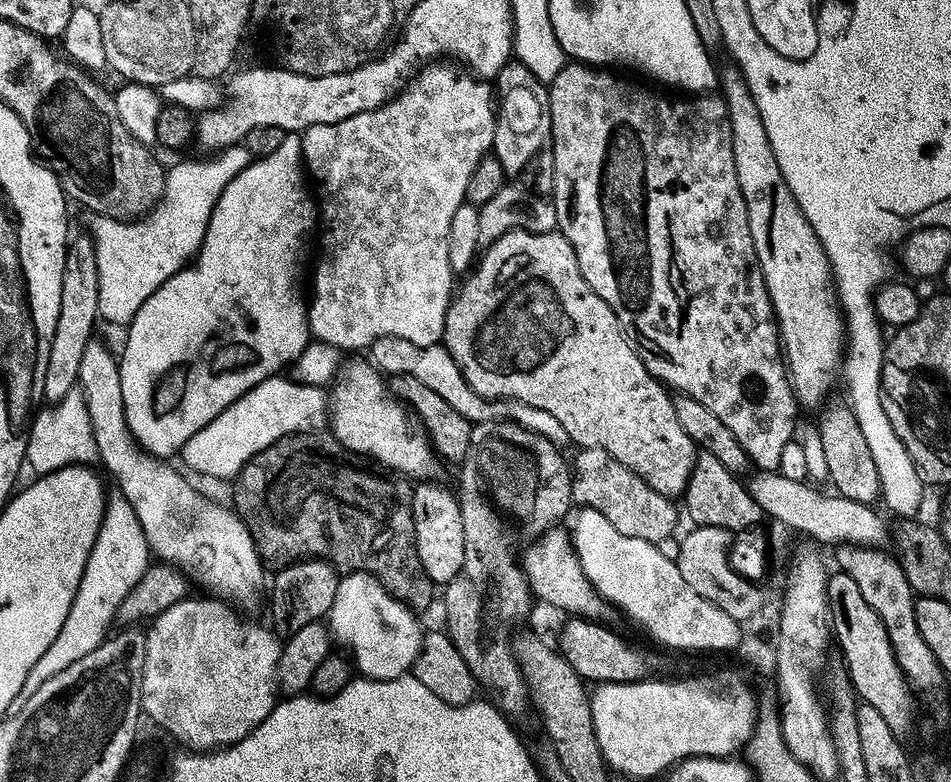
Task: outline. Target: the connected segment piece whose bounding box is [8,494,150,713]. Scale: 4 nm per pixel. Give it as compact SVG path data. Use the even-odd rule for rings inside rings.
M119 494L109 495L106 500L104 517L98 530L98 538L90 550L90 558L86 562L86 570L82 574L82 582L78 586L78 594L74 594L74 602L70 606L70 614L66 614L66 622L62 622L62 630L58 630L58 638L50 642L46 654L30 666L30 674L26 674L26 682L22 682L22 690L14 694L14 702L10 702L9 713L22 710L26 702L34 695L34 690L46 682L46 678L54 678L54 674L62 674L66 666L78 662L90 650L105 643L108 627L113 627L116 608L130 594L134 582L142 578L142 574L150 567L148 543L144 537L142 526L130 506L130 502Z

